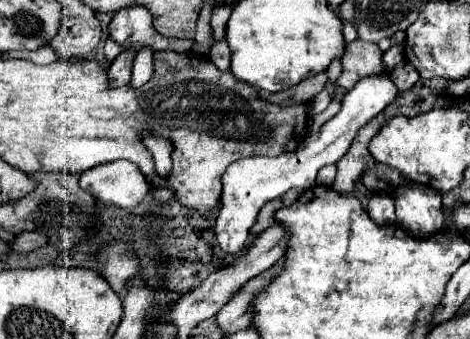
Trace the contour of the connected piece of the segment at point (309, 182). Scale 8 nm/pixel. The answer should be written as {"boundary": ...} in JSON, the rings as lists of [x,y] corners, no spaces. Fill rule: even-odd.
{"boundary":[[[395,45],[383,53],[383,65],[387,65],[387,73],[377,73],[365,79],[359,79],[353,89],[347,91],[341,103],[341,111],[329,119],[321,131],[309,135],[303,145],[299,145],[291,153],[281,153],[277,157],[247,157],[231,163],[223,175],[223,197],[221,209],[215,225],[215,237],[219,247],[227,255],[237,255],[243,251],[243,245],[249,237],[249,229],[257,221],[261,207],[277,199],[289,189],[311,189],[315,185],[315,175],[321,167],[337,163],[351,147],[357,131],[367,125],[375,115],[379,115],[397,95],[395,83],[391,81],[391,69],[403,59],[403,47]]]}

